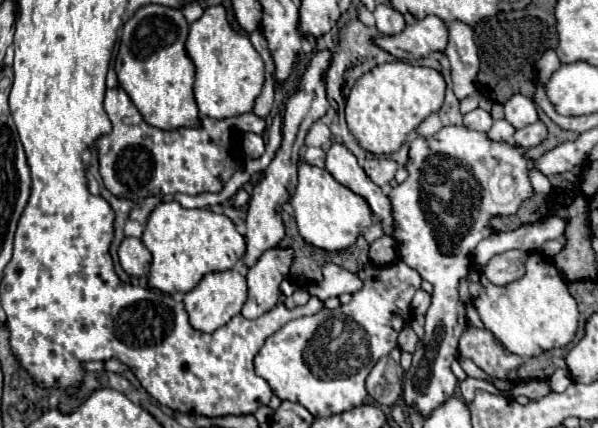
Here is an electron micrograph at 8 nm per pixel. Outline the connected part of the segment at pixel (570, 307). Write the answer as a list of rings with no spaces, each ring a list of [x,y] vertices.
[[[529,254],[527,274],[507,286],[493,286],[479,268],[471,270],[467,278],[473,306],[477,308],[485,328],[491,330],[513,354],[531,358],[545,350],[567,346],[575,338],[579,328],[577,302],[567,292],[567,284],[561,274],[557,274],[553,262],[545,260],[543,254]]]

